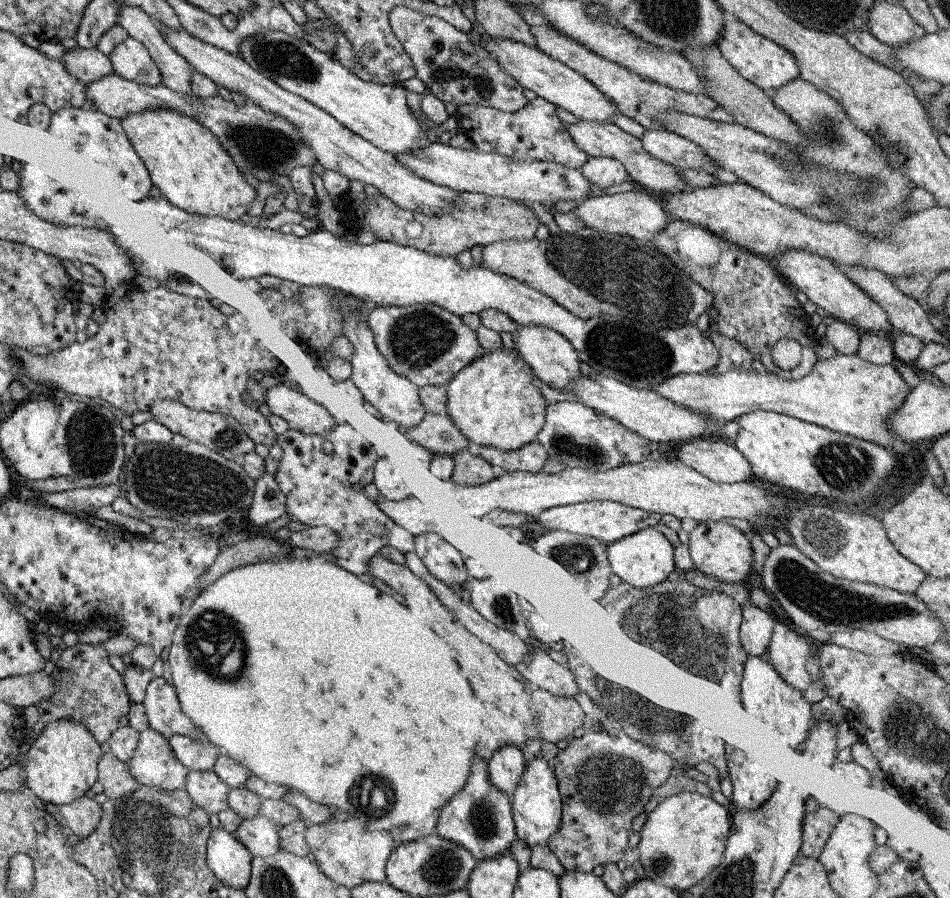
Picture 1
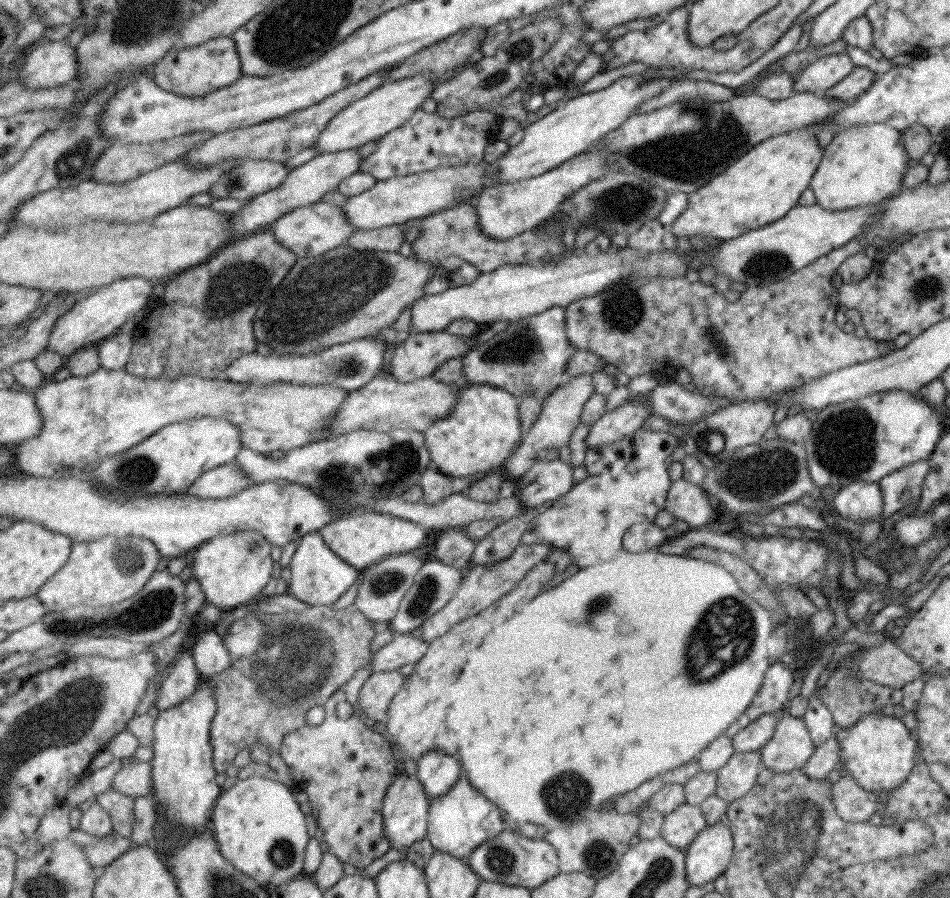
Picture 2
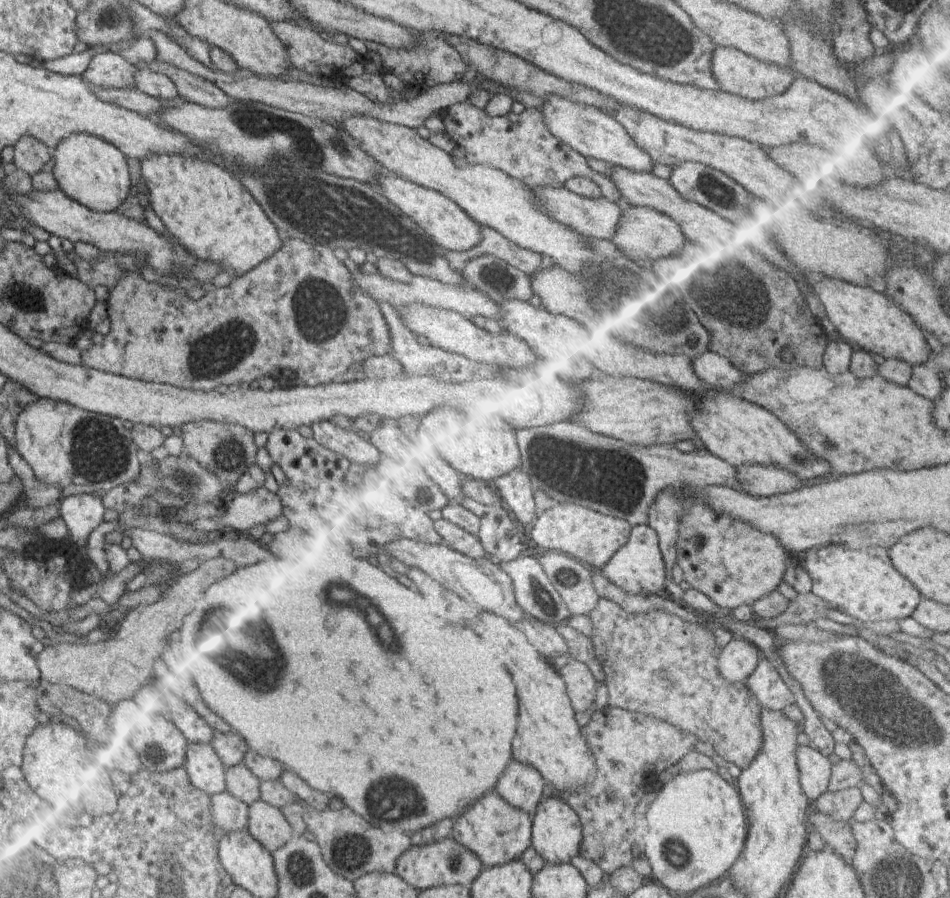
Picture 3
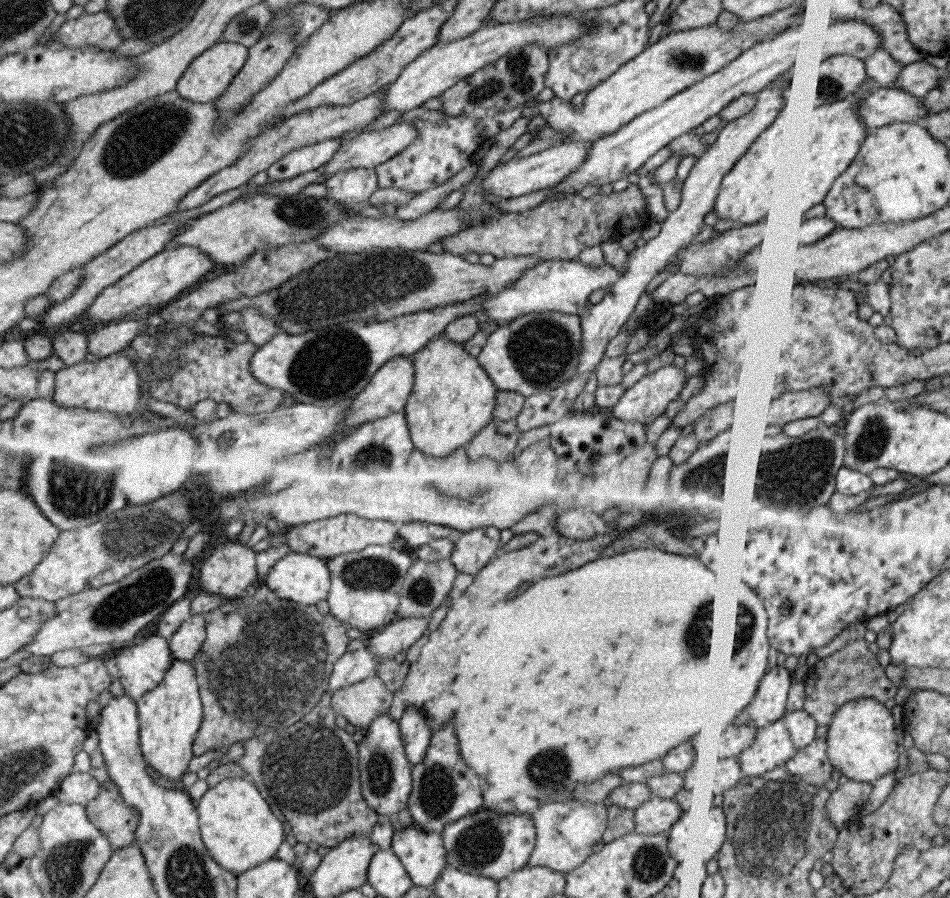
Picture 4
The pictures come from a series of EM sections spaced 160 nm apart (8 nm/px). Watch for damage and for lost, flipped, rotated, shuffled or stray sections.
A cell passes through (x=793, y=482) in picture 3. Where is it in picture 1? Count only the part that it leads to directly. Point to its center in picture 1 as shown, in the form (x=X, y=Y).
(x=717, y=459)

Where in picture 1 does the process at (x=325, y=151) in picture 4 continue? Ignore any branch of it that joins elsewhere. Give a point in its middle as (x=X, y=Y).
(x=663, y=145)

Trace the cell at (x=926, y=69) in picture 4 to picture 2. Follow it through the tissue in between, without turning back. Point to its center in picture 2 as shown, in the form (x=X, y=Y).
(x=860, y=79)

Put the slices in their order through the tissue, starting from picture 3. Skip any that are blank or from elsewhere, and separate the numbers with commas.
3, 2, 1, 4

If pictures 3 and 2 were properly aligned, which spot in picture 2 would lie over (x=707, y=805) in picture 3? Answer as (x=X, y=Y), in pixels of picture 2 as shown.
(x=247, y=809)

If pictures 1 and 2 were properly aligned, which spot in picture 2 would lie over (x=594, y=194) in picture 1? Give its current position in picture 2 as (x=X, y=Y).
(x=367, y=209)

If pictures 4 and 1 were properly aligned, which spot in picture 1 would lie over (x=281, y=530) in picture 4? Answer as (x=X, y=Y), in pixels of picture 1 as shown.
(x=662, y=513)

